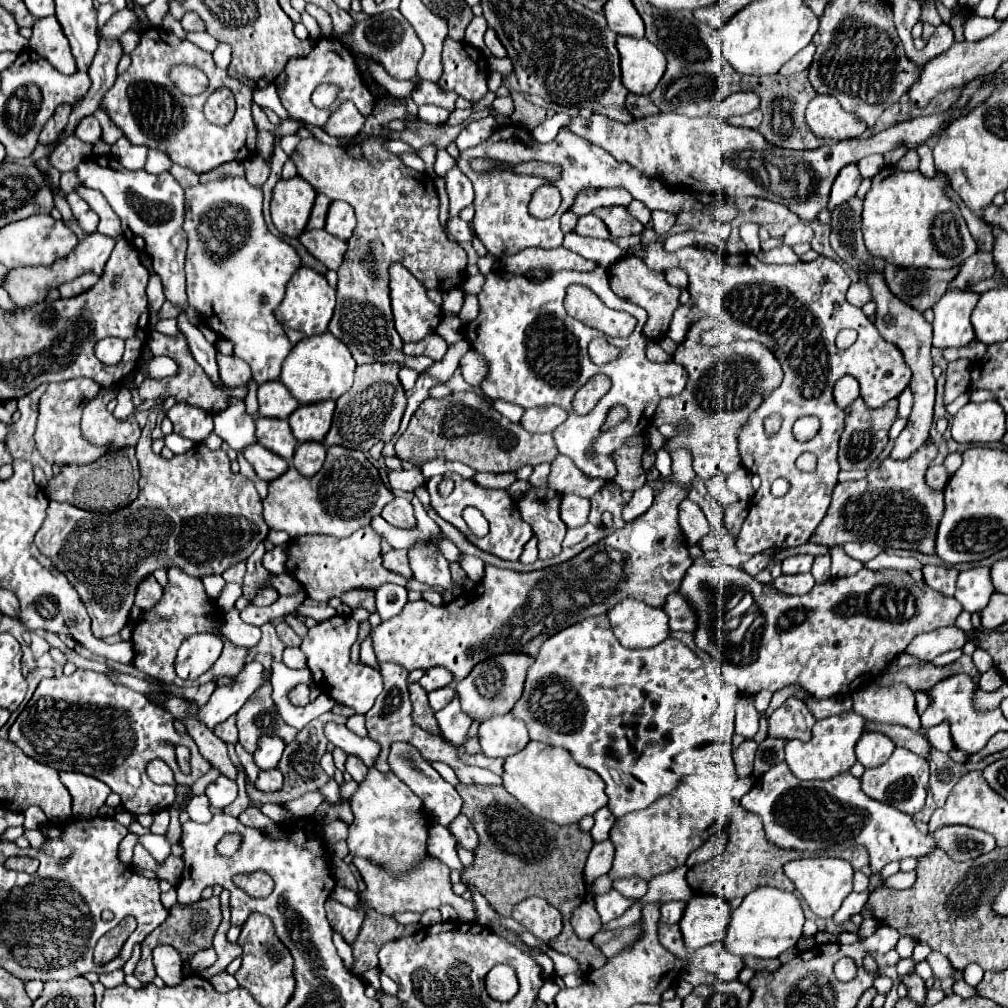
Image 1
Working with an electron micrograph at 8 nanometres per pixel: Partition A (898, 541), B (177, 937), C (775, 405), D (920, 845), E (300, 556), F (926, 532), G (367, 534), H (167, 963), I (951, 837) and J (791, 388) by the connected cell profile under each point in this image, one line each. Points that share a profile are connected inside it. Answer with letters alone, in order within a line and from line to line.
A F
B
C J
D
E G
H
I

